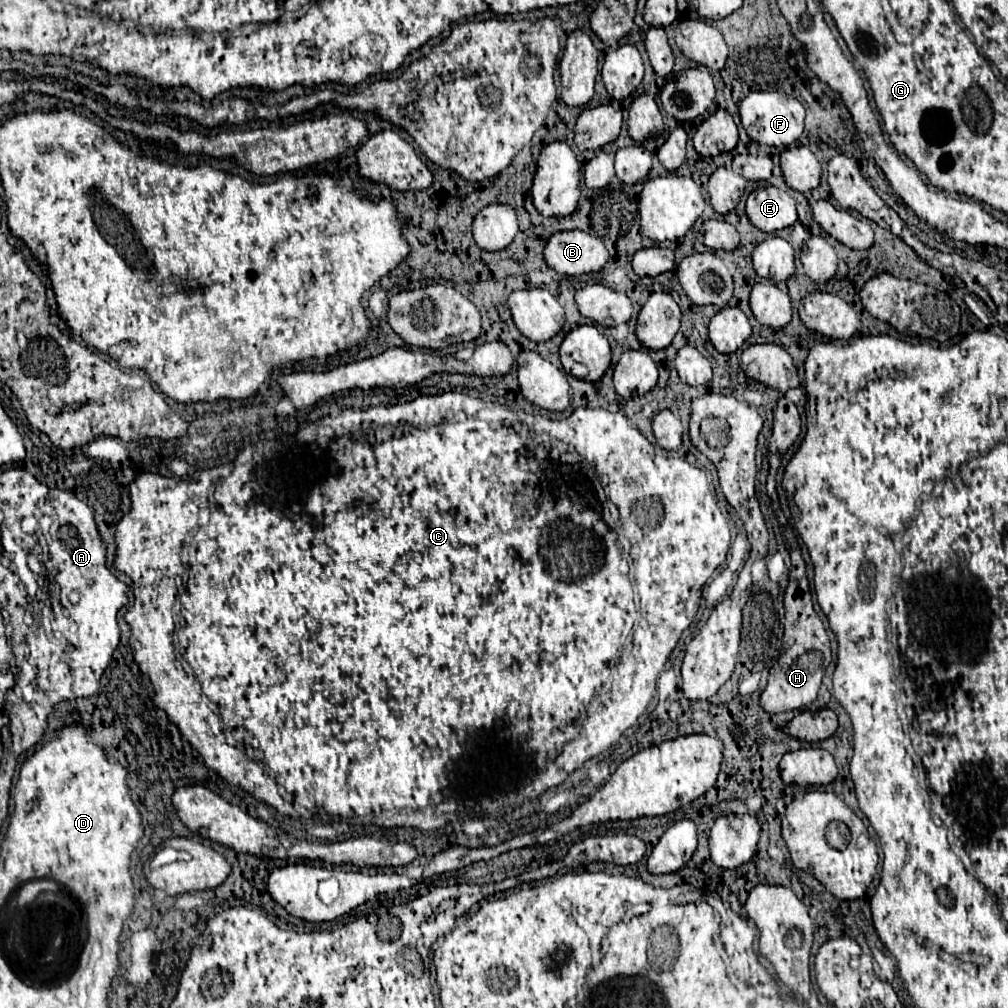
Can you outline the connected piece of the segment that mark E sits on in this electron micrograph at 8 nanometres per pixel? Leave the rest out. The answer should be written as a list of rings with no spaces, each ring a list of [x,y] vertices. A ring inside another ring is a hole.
[[[772,185],[758,187],[748,195],[746,215],[750,223],[764,233],[774,233],[798,221],[796,201],[784,189]]]

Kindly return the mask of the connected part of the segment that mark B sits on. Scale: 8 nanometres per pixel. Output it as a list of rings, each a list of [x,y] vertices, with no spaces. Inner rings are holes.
[[[558,231],[544,245],[544,261],[556,273],[584,275],[600,271],[608,261],[608,251],[598,237],[584,231]]]

